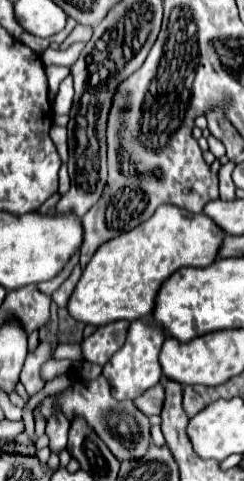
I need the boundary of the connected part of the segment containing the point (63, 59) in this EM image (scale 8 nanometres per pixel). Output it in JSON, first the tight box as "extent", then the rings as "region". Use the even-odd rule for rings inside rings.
{"extent":[41,43,83,67],"region":[[[75,43],[75,45],[71,45],[69,49],[65,49],[65,51],[57,51],[57,53],[53,53],[53,55],[45,55],[45,57],[41,57],[43,59],[43,63],[45,65],[65,65],[65,67],[71,67],[73,65],[73,61],[77,59],[77,55],[81,53],[81,49],[83,49],[83,43]]]}

